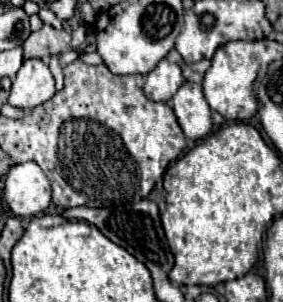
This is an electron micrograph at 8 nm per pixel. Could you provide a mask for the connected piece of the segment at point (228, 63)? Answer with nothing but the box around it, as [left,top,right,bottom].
[202,40,260,120]

